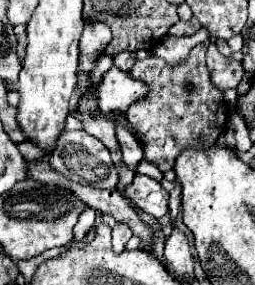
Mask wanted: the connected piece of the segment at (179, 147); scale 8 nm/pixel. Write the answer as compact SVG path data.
M209 41L193 47L183 63L167 63L157 55L149 55L133 67L131 75L149 87L149 95L135 103L125 117L143 141L145 159L155 163L161 171L171 169L181 151L187 147L199 149L215 145L219 135L227 129L229 109L223 103L221 89L211 83L209 69L205 65L207 47Z

